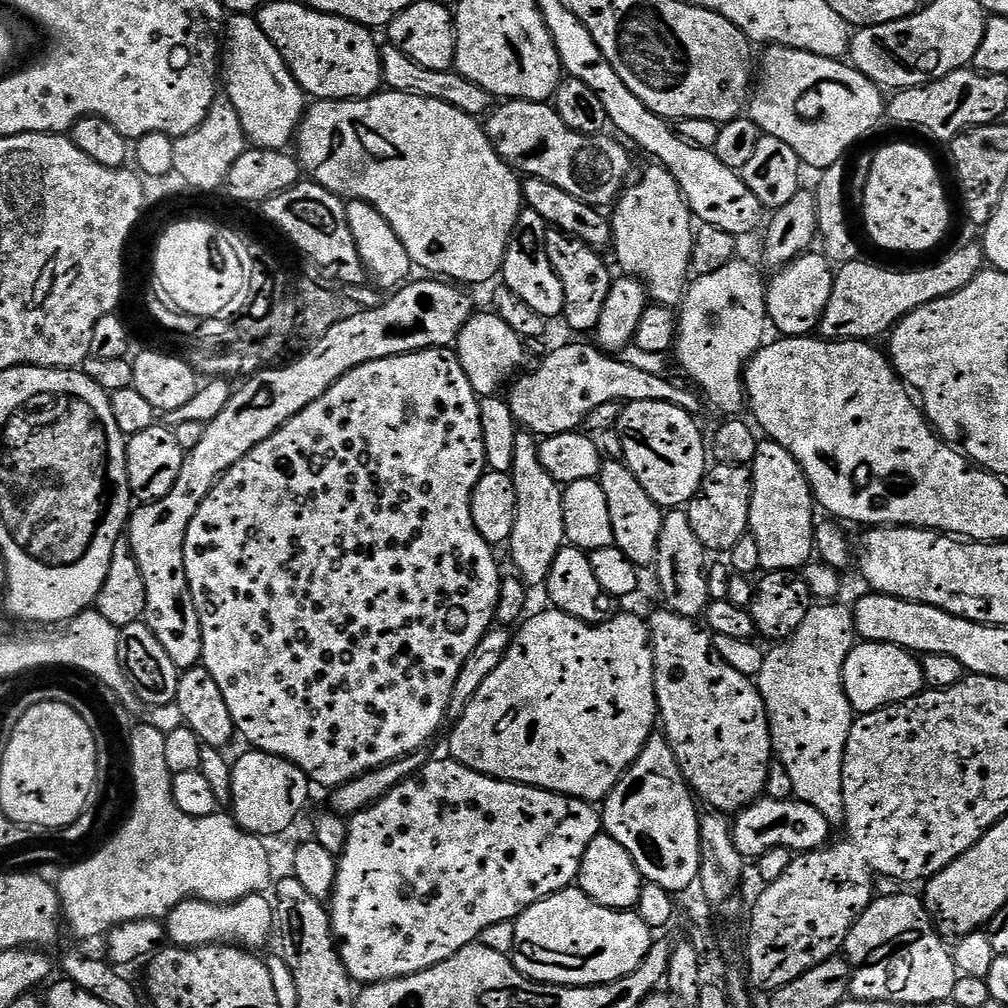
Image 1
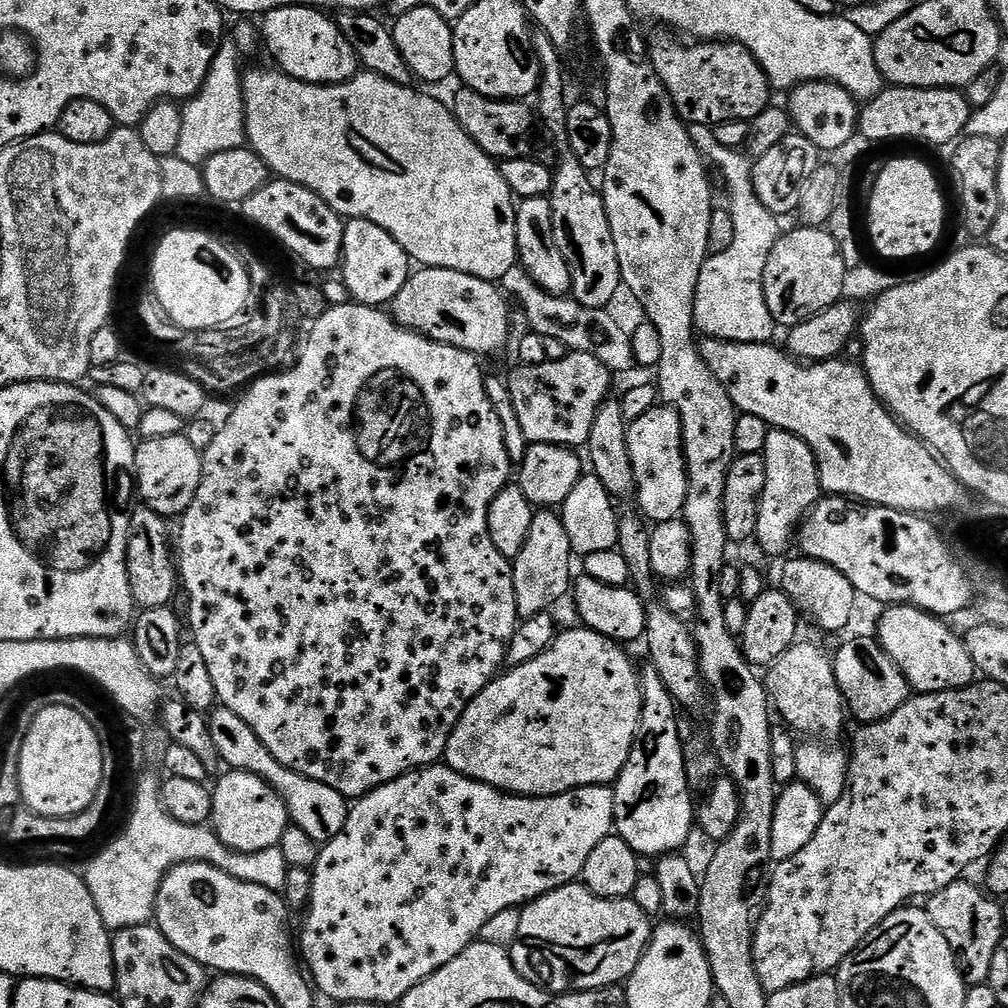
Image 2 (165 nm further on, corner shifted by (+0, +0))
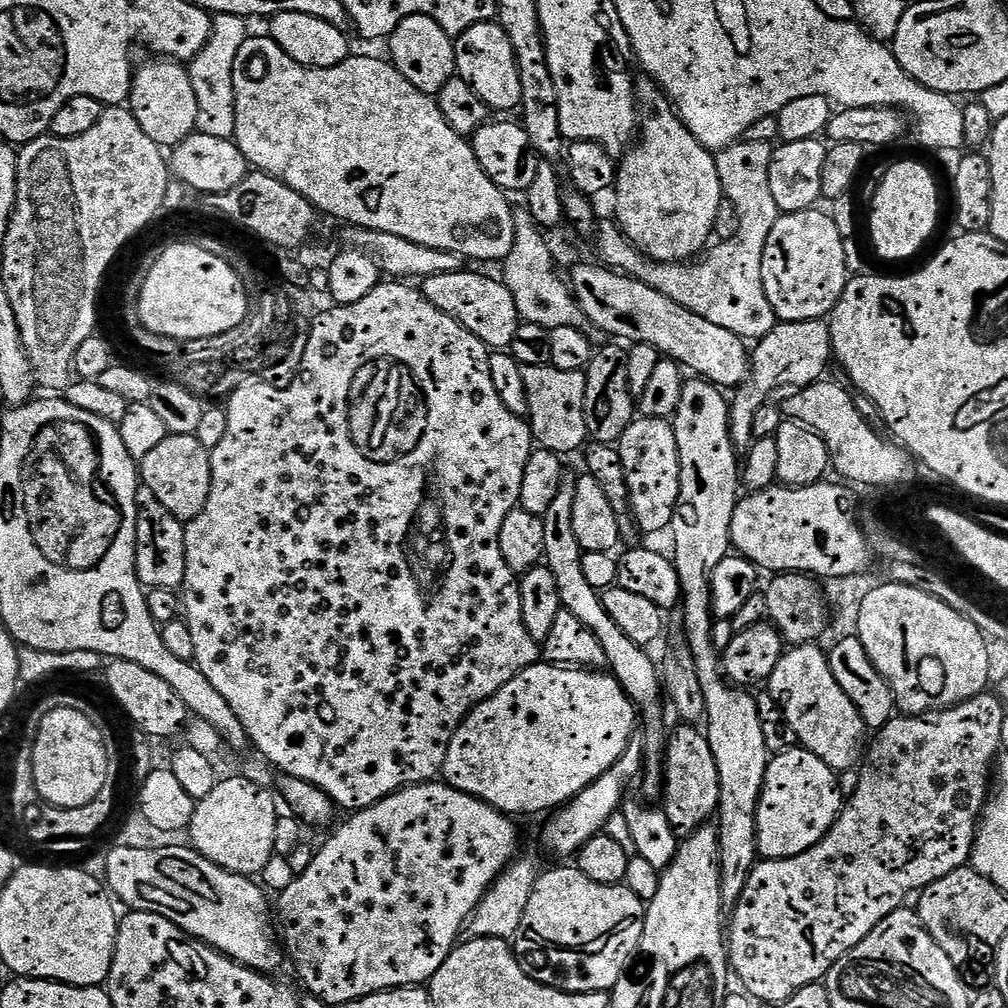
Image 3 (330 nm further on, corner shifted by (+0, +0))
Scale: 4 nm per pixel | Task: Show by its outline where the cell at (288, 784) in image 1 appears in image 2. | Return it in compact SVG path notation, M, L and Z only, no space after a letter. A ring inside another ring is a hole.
M228 770L220 778L212 788L210 828L216 831L215 839L235 852L257 852L277 847L282 834L290 826L284 797L261 776L249 772Z

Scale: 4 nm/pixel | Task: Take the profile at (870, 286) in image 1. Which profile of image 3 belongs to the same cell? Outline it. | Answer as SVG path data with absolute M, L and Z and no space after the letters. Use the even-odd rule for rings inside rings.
M824 320L778 322L770 334L761 336L750 352L750 379L731 397L728 409L732 440L737 449L748 450L753 445L754 416L763 404L769 403L771 392L779 388L799 390L817 383L828 368L828 359L831 361L833 356L832 335Z

